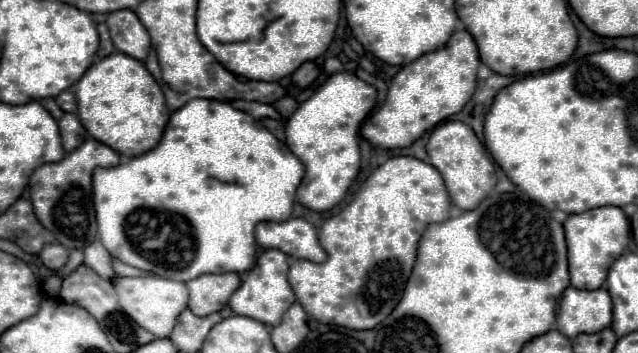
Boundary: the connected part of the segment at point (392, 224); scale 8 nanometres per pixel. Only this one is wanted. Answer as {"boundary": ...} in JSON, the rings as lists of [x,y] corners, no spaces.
{"boundary":[[[390,157],[384,165],[376,167],[368,175],[368,179],[354,195],[352,203],[322,225],[318,239],[328,253],[328,259],[324,263],[312,263],[304,259],[292,263],[288,271],[288,283],[292,285],[298,303],[310,317],[320,323],[348,329],[374,329],[390,315],[390,311],[400,301],[404,285],[414,267],[418,239],[422,237],[426,225],[446,221],[448,211],[450,197],[436,167],[416,157]]]}

